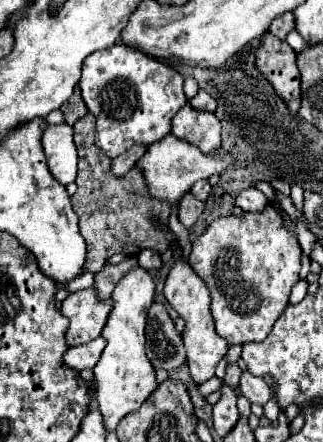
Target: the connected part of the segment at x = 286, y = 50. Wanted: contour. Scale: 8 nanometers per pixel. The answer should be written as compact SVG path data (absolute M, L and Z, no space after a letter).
M264 33L256 49L256 69L272 83L274 91L288 105L290 113L300 109L300 73L296 69L296 53L286 41Z

